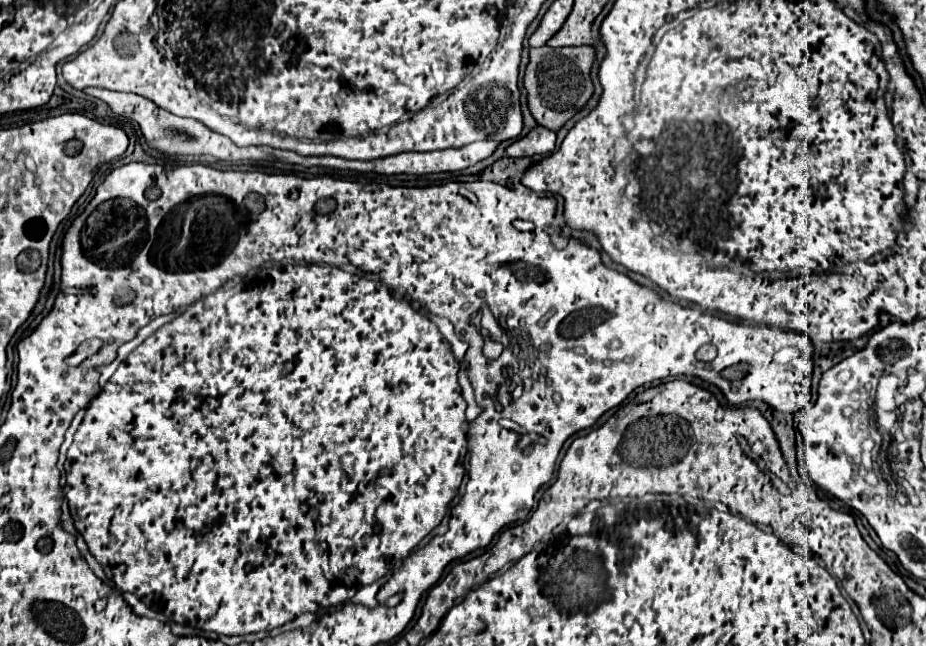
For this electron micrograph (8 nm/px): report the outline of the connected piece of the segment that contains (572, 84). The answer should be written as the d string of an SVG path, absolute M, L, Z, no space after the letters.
M539 47L531 49L529 65L525 69L525 89L529 93L529 109L539 125L559 131L575 113L579 113L591 99L595 87L591 81L591 67L595 61L593 47Z

